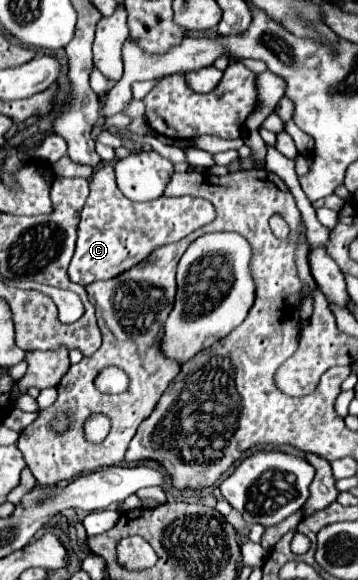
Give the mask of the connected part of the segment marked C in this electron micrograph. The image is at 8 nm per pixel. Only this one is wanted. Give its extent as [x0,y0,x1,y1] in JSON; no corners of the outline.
[69,164,215,286]

